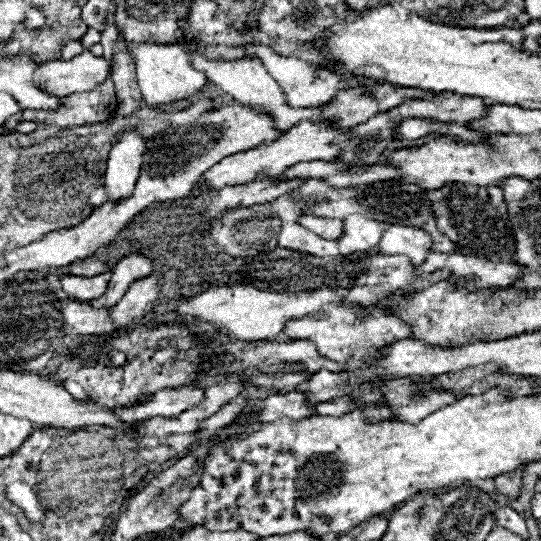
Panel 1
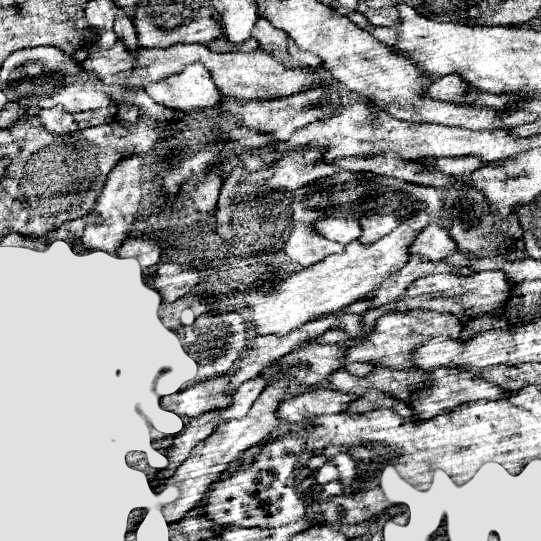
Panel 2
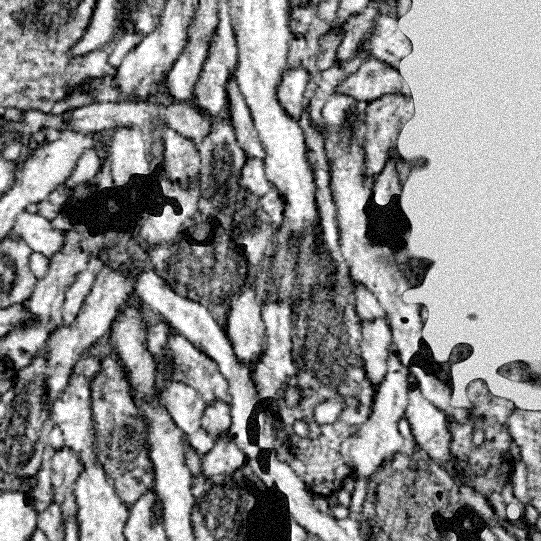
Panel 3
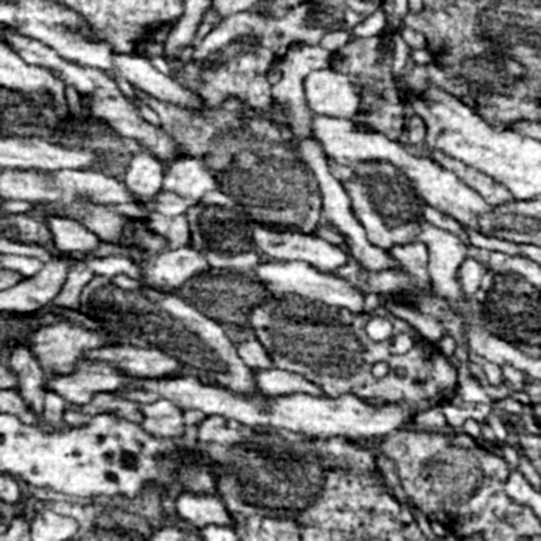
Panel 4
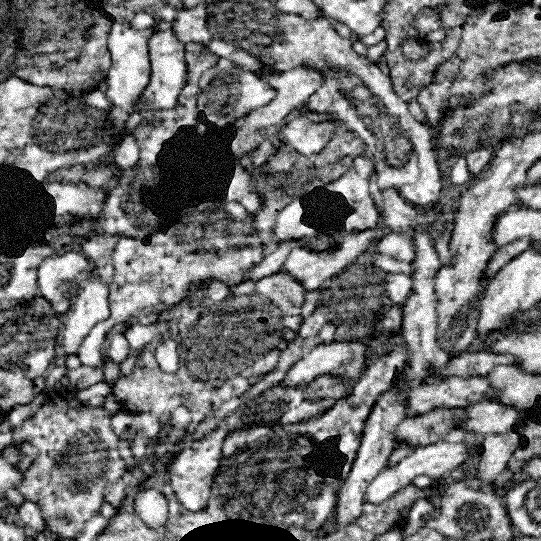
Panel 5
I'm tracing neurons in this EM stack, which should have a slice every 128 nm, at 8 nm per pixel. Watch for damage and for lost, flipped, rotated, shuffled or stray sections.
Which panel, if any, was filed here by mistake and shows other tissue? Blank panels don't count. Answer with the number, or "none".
none

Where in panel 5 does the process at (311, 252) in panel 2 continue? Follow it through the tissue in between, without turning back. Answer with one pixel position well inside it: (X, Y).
(399, 287)

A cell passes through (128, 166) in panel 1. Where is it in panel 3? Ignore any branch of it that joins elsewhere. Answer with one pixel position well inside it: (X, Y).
(185, 404)

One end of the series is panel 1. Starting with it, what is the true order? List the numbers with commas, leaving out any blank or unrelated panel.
1, 2, 3, 4, 5

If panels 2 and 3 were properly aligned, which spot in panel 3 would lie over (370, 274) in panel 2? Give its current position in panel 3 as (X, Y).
(302, 176)

